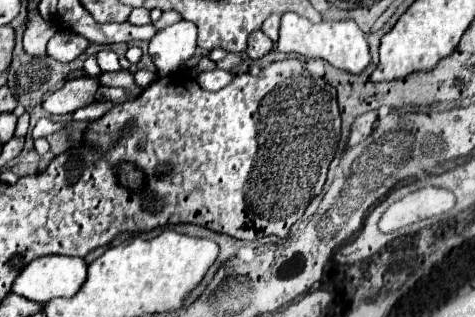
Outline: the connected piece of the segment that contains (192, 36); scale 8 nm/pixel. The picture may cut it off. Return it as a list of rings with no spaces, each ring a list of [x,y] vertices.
[[[180,21],[174,23],[162,31],[158,31],[152,39],[150,39],[150,55],[154,59],[154,65],[158,67],[158,75],[168,75],[172,71],[176,71],[182,63],[186,63],[196,51],[196,27],[190,21]]]

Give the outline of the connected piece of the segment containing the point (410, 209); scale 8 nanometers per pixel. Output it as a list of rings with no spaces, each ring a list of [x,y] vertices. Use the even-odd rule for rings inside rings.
[[[422,187],[418,191],[408,193],[400,201],[392,203],[384,215],[380,217],[378,229],[382,233],[396,231],[400,227],[406,227],[414,221],[438,217],[442,213],[448,213],[454,207],[454,195],[444,187]]]

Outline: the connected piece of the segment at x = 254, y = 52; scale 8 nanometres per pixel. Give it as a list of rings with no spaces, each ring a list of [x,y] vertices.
[[[254,31],[250,33],[248,37],[248,47],[246,47],[246,53],[250,59],[260,59],[264,57],[266,53],[270,53],[274,49],[274,43],[262,33],[262,31]]]

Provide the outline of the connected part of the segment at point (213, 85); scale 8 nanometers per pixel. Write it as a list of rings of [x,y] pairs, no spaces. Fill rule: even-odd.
[[[214,69],[214,71],[206,71],[206,91],[218,91],[222,87],[226,87],[232,81],[232,73],[224,71],[224,69]]]

